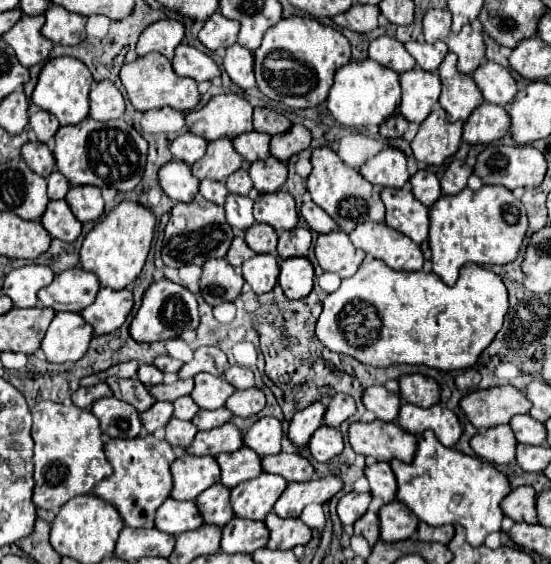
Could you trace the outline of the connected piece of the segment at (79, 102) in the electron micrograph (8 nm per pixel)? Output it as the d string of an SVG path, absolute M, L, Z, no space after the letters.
M57 57L57 59L49 59L41 73L39 73L39 81L35 85L33 97L31 101L53 113L61 125L71 125L71 123L79 123L81 119L85 119L89 115L89 89L91 89L91 73L87 71L85 63L75 59L75 57Z

